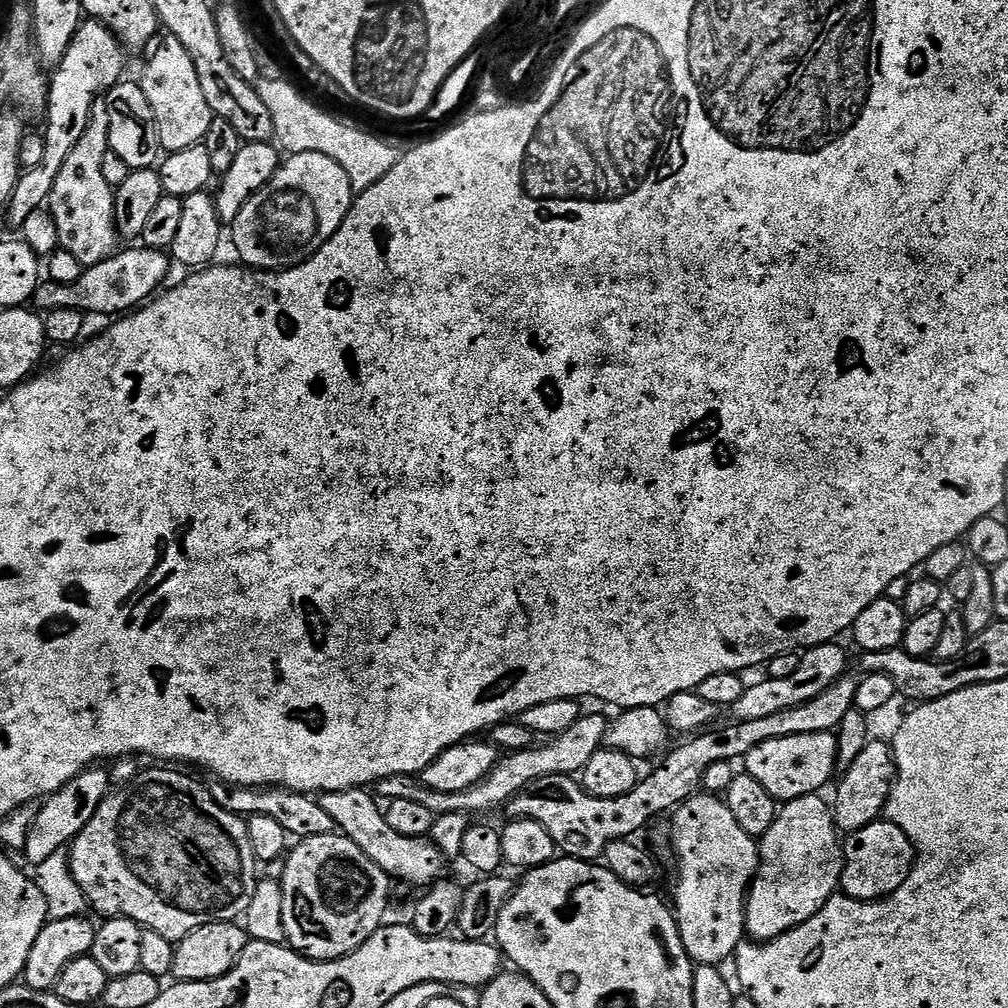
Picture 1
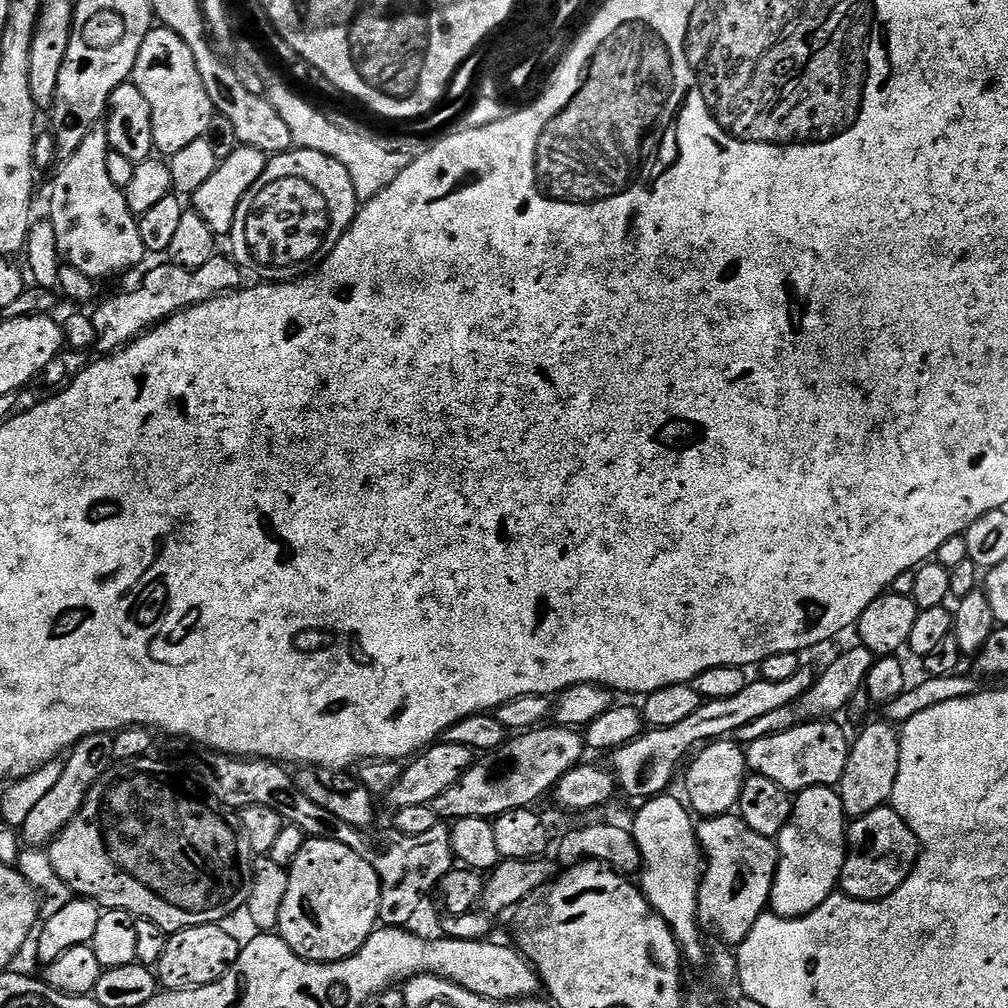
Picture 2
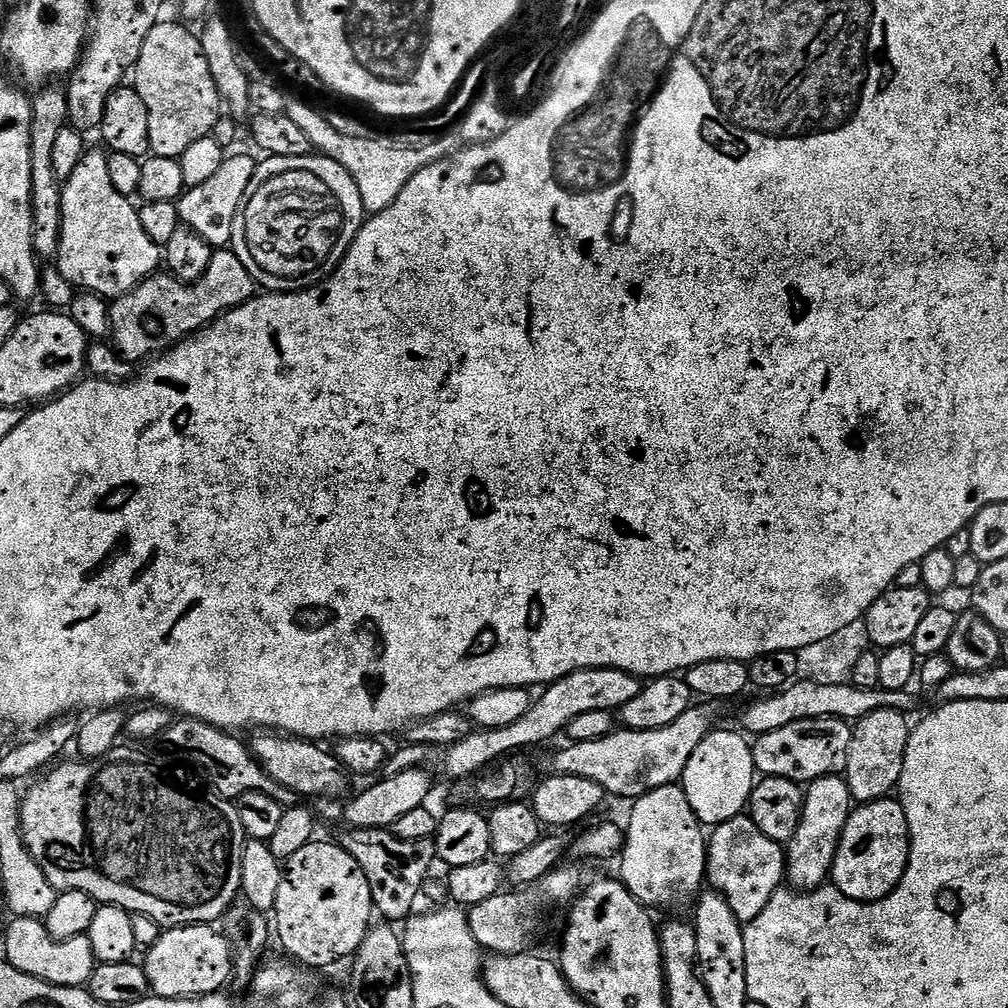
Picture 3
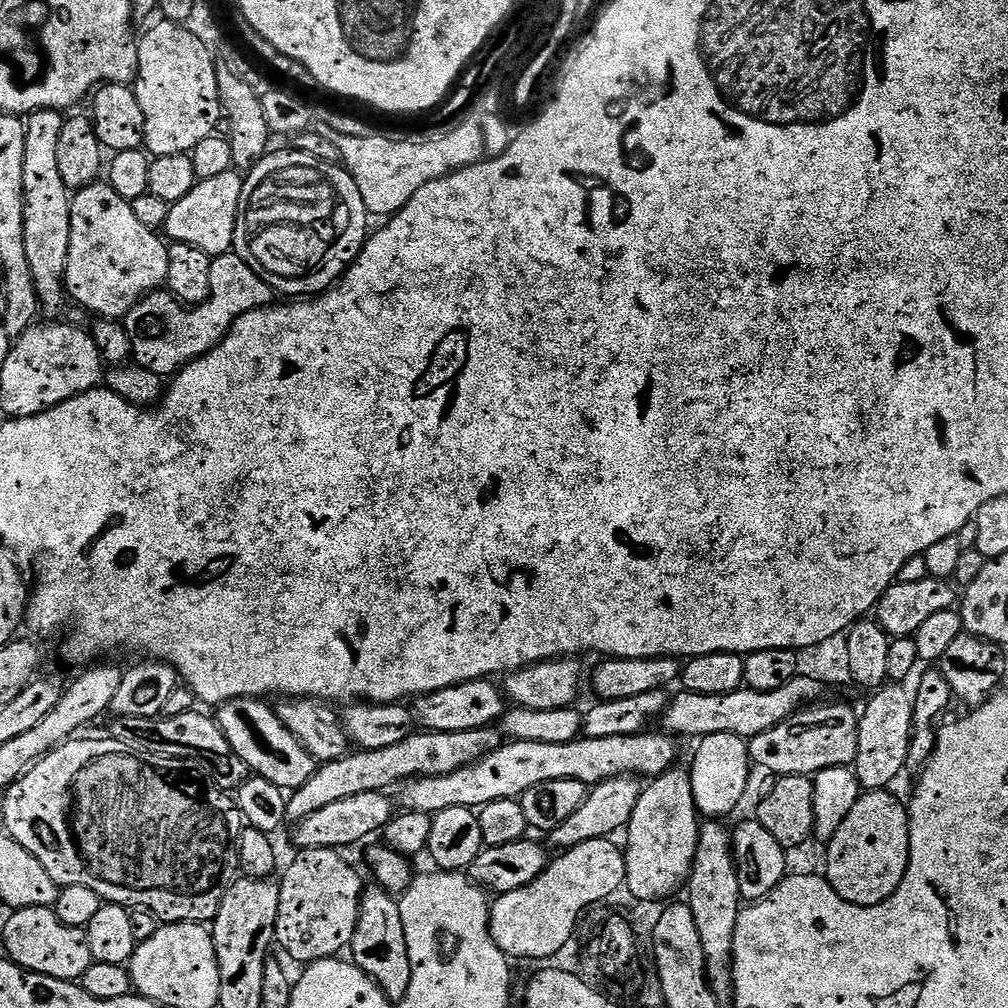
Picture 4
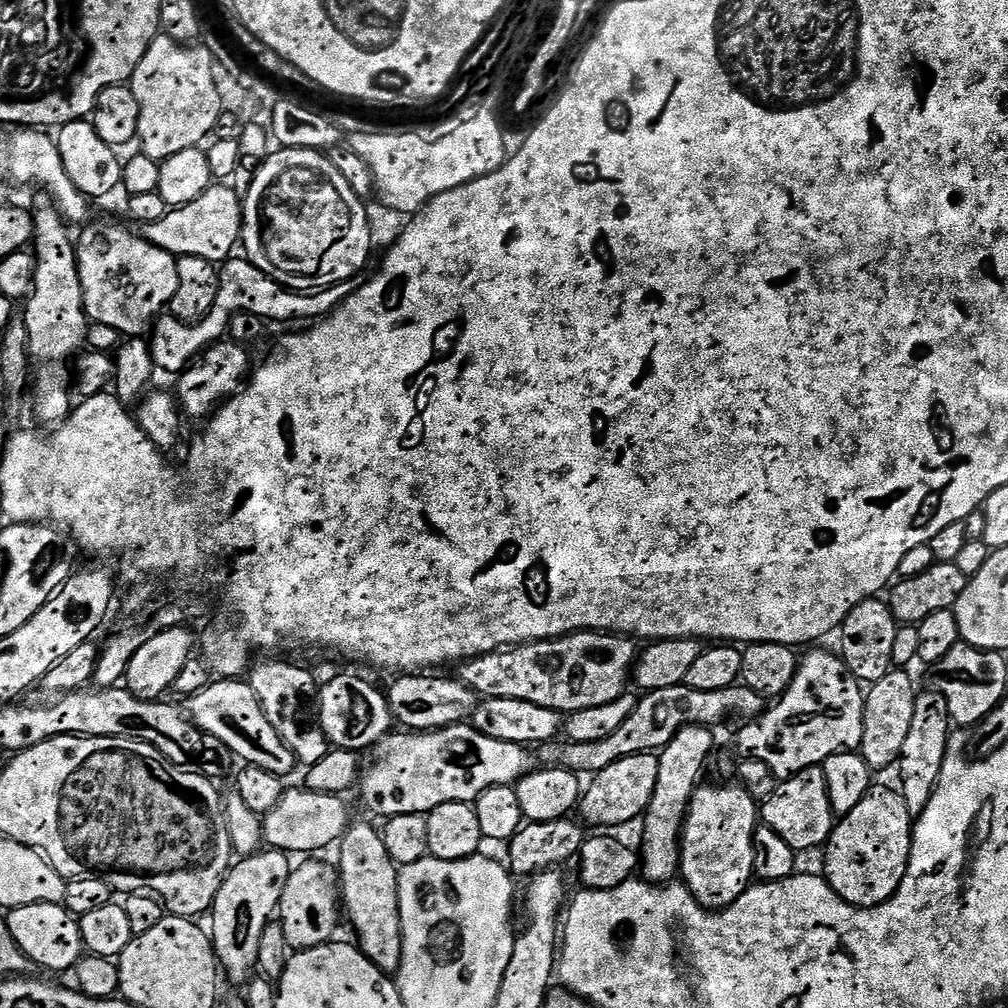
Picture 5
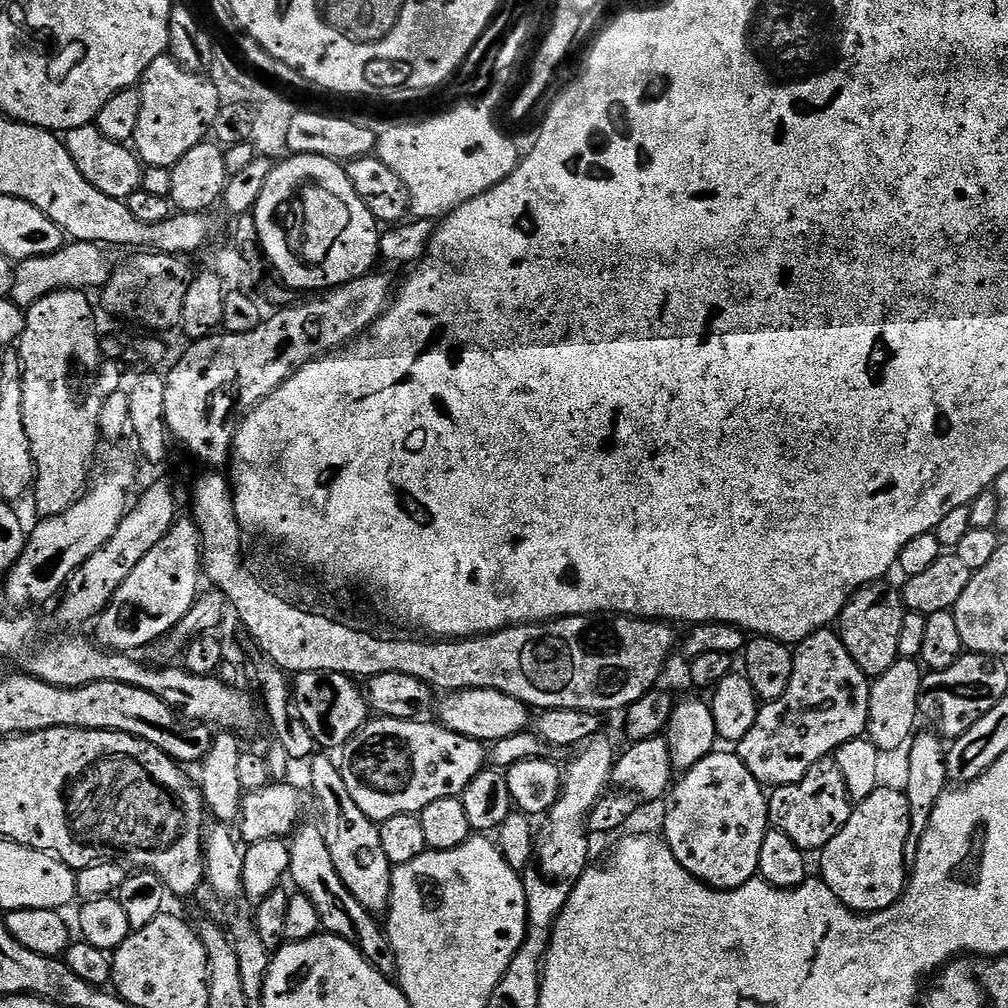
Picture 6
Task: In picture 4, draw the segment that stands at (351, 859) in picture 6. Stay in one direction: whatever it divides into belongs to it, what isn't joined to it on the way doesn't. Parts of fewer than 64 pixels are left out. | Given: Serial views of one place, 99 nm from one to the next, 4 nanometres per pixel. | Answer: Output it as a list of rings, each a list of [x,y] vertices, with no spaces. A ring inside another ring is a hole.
[[[379,886],[365,887],[360,898],[360,917],[350,945],[350,956],[393,1002],[404,999],[410,990],[410,954],[406,950],[406,930],[402,930],[400,901]]]

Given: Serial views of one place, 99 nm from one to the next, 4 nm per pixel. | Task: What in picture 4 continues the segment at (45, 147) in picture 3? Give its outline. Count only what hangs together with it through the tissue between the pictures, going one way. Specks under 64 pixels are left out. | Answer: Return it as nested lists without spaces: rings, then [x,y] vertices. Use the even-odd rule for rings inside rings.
[[[54,108],[31,113],[26,120],[26,154],[22,158],[26,256],[30,258],[34,286],[40,295],[43,315],[48,318],[59,317],[66,301],[64,275],[70,254],[72,196],[58,171],[58,142],[62,138],[65,119],[65,113]]]

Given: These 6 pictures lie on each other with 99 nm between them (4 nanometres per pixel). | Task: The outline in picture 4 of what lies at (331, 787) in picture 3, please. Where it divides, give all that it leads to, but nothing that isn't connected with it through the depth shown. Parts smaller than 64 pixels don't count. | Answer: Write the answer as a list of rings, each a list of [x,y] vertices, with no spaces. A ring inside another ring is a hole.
[[[242,696],[238,700],[232,700],[229,704],[219,705],[214,719],[220,725],[222,734],[226,734],[226,742],[246,762],[249,773],[266,778],[266,782],[274,782],[274,786],[285,790],[295,790],[308,781],[316,773],[318,762],[282,726],[282,722],[276,717],[275,707],[260,698]]]

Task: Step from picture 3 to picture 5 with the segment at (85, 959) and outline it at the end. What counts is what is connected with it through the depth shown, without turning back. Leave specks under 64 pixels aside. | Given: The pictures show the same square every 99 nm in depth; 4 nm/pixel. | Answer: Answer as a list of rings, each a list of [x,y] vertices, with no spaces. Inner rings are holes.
[[[31,904],[11,909],[7,913],[8,929],[18,946],[37,969],[71,973],[81,956],[85,955],[84,939],[77,917],[63,904]]]

